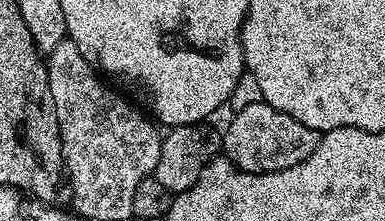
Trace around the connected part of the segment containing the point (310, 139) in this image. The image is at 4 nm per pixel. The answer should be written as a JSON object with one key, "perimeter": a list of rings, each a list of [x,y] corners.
{"perimeter":[[[266,101],[251,103],[234,112],[229,126],[221,134],[221,148],[238,169],[248,173],[274,173],[287,167],[295,167],[315,151],[319,140],[318,130],[303,127],[299,119],[291,119],[283,111],[275,111]]]}

